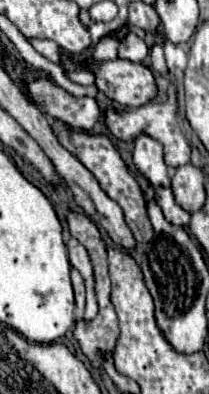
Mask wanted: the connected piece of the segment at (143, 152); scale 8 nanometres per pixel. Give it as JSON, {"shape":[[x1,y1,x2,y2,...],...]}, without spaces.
{"shape":[[140,135,140,139,136,139,136,143,134,143,134,165,136,165,138,173,152,187,168,187,170,185,162,147,154,139,148,139,148,135]]}

